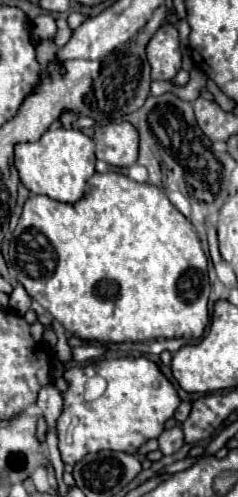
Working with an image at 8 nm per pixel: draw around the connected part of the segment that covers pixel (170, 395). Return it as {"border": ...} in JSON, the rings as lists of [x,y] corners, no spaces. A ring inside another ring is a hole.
{"border":[[[120,357],[120,359],[102,359],[102,361],[96,361],[96,363],[84,365],[84,367],[70,367],[70,369],[66,369],[66,373],[64,373],[64,379],[68,381],[68,389],[66,389],[66,391],[60,391],[60,395],[62,395],[62,399],[64,399],[64,407],[62,407],[62,413],[60,413],[60,417],[58,417],[58,421],[56,421],[56,433],[58,433],[58,449],[60,449],[60,455],[62,455],[62,461],[68,463],[68,465],[78,463],[86,453],[96,453],[96,451],[104,451],[104,449],[134,453],[142,443],[146,443],[148,439],[156,439],[156,437],[164,431],[164,423],[174,415],[176,407],[180,405],[180,397],[178,397],[174,385],[162,375],[162,371],[158,369],[158,365],[156,365],[154,361],[150,361],[148,357],[136,357],[136,359],[128,359],[128,357]],[[94,375],[100,375],[102,379],[106,379],[106,388],[108,383],[108,389],[106,389],[106,391],[103,392],[104,395],[98,397],[96,401],[86,401],[86,399],[84,399],[84,381],[86,381],[88,377],[94,377]]]}

